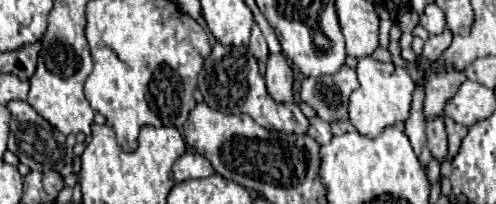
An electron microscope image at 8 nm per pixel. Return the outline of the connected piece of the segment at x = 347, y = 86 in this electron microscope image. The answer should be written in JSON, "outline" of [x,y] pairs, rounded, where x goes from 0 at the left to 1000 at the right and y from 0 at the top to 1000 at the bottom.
{"outline":[[[698,314],[685,353],[669,373],[613,382],[605,431],[605,480],[621,520],[629,520],[653,598],[702,588],[702,480],[726,422],[718,382],[718,343]]]}

